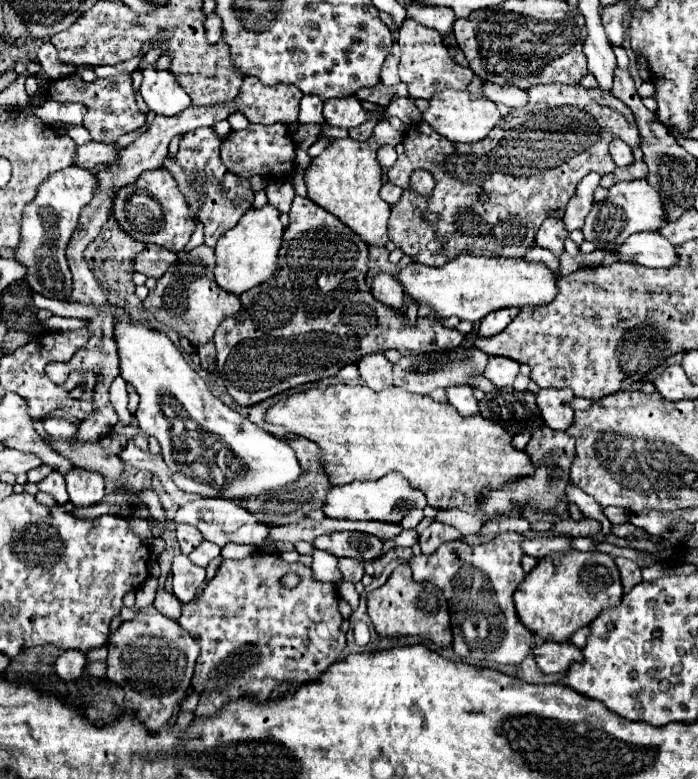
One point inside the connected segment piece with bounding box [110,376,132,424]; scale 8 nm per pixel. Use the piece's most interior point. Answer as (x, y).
(118, 397)

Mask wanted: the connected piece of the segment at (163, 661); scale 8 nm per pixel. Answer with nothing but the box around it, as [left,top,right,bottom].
[106,606,200,732]

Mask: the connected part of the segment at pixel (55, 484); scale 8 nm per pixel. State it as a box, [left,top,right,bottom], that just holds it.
[40,472,68,504]

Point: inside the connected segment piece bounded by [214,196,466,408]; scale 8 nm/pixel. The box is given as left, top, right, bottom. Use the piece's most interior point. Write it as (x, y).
(317, 314)

